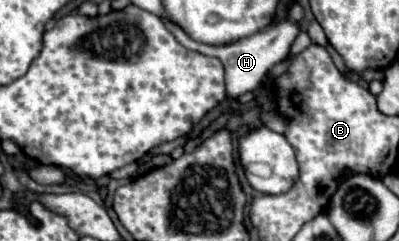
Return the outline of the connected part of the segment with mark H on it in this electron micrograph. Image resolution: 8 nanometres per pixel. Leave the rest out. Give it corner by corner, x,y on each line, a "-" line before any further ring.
162,18
162,20
164,20
164,26
174,34
174,38
176,38
182,46
186,46
186,48
190,48
190,50
200,48
202,54
220,58
220,62
224,64
224,72
226,72
226,74
224,74
224,80
226,80
226,98
228,98
228,100
236,100
236,98
240,98
242,94
252,92
254,88
258,88
258,86
262,84
262,80
266,78
266,74
268,74
280,60
286,58
286,54
290,52
292,42
296,40
296,36
298,36
298,32
300,32
300,24
298,24
298,22
292,22
292,20
284,18
284,20
280,20
280,22
274,22
274,24
268,26
266,30
262,30
262,32
250,36
250,38
238,40
238,42
234,42
234,44
208,46
208,44
198,44
198,42
194,42
194,40
188,38
176,24
170,24
166,18

